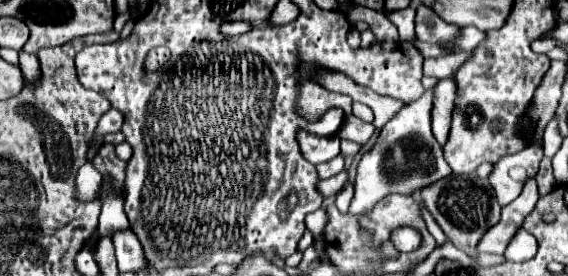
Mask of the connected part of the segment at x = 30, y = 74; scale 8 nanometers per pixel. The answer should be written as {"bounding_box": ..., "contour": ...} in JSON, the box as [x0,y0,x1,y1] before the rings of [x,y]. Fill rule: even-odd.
{"bounding_box":[20,51,40,83],"contour":[[[20,51],[20,69],[22,69],[24,79],[28,83],[40,81],[40,65],[38,65],[38,57],[36,55],[30,55],[26,51]]]}

